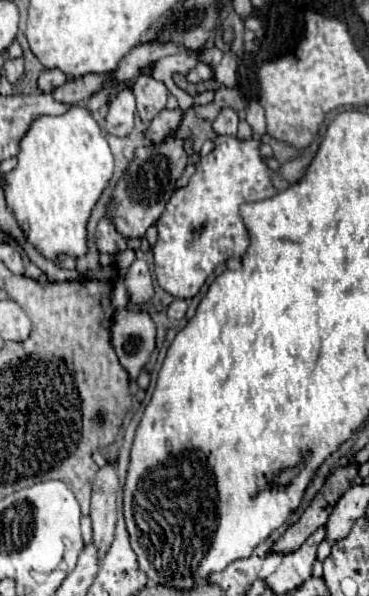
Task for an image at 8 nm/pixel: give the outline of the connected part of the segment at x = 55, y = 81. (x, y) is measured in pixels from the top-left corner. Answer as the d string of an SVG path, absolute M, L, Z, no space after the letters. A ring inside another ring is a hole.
M59 69L53 71L43 71L39 81L37 81L37 91L41 93L51 93L51 89L57 89L67 81L67 75L63 75Z

